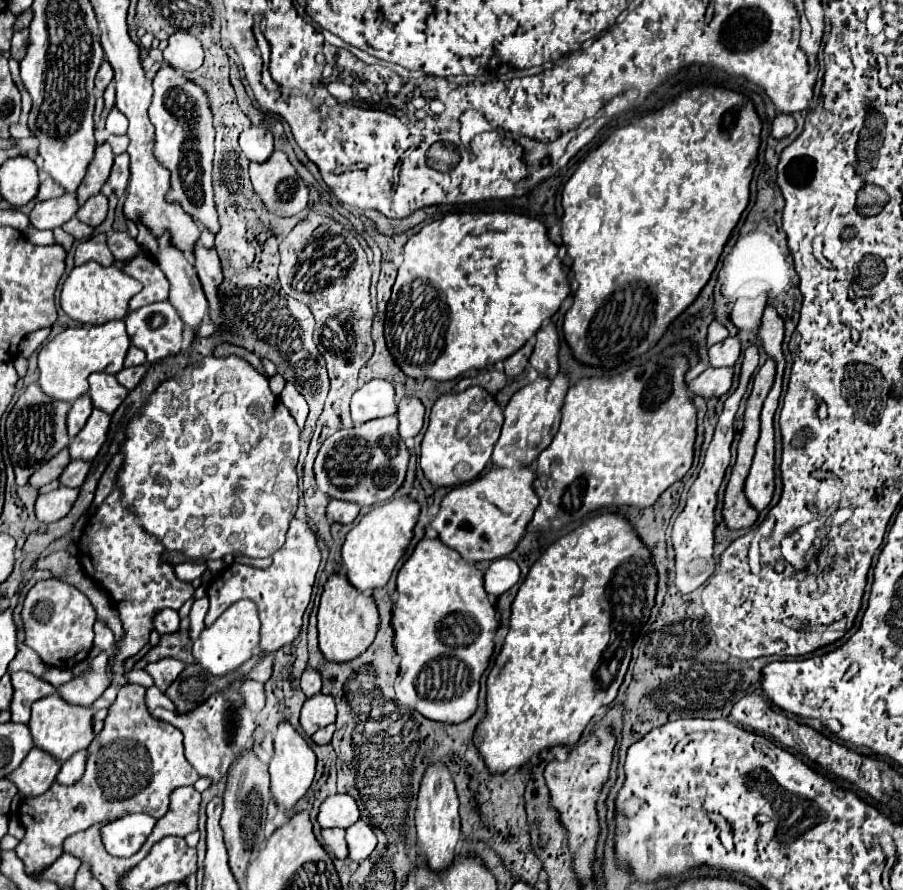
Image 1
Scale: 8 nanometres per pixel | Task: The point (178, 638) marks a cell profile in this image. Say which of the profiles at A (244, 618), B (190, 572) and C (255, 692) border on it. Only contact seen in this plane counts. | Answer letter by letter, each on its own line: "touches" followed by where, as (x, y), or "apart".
A: touches (191, 652)
B: apart
C: apart

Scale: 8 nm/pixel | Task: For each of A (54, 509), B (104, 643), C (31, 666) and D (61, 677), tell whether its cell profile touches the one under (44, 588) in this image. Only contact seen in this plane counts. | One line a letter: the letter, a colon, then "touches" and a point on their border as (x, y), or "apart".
A: apart
B: touches (93, 631)
C: touches (37, 654)
D: touches (60, 667)

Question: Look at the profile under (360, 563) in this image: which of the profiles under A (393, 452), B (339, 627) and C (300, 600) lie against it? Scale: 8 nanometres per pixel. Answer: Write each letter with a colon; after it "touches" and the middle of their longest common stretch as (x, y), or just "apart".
A: touches (385, 501)
B: touches (354, 585)
C: apart

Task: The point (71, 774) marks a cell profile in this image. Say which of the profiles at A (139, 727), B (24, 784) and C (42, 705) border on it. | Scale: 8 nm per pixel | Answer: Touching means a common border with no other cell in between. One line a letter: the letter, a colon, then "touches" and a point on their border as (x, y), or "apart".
A: touches (80, 778)
B: touches (59, 771)
C: touches (74, 754)

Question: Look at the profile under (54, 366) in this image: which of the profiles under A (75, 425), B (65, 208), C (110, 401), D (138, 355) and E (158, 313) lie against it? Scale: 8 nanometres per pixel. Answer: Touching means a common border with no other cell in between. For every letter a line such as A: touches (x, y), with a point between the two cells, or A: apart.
A: touches (79, 397)
B: apart
C: touches (93, 373)
D: touches (125, 355)
E: touches (127, 333)

